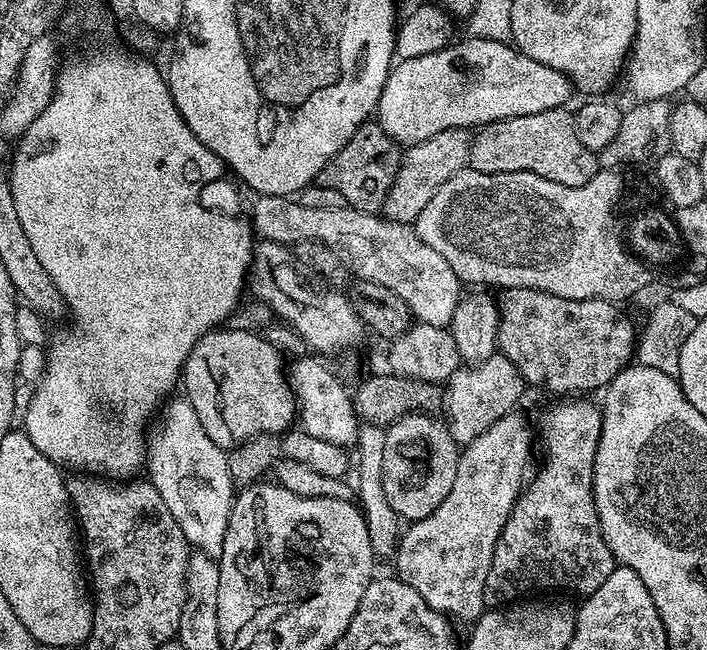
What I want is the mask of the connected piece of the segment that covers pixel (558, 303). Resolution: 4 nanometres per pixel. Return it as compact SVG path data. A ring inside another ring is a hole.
M509 288L499 297L500 305L500 325L496 335L499 355L505 356L520 372L521 378L529 385L537 384L540 388L545 388L548 392L564 392L560 394L592 394L595 388L604 390L608 383L614 379L621 370L627 368L634 356L634 349L638 343L638 332L632 329L632 324L628 321L628 316L623 312L623 307L617 306L611 300L571 300L570 298L558 298L554 294L539 292L533 288Z

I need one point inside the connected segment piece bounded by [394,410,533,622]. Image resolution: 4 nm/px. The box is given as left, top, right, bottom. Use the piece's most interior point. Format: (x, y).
(446, 556)

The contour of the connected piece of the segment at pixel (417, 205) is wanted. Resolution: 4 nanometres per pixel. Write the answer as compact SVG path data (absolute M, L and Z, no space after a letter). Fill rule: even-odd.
M463 128L442 130L442 134L434 134L434 138L426 138L422 142L405 147L400 157L400 169L390 186L390 194L386 194L386 202L382 209L385 220L393 220L399 224L412 224L422 214L426 202L434 198L434 190L446 182L446 178L454 178L468 163L468 146L470 136Z

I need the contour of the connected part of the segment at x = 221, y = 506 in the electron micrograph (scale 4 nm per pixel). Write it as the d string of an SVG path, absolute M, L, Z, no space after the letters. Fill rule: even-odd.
M187 398L176 399L169 399L163 405L160 429L148 445L146 476L158 494L162 494L162 502L166 502L166 510L174 514L174 522L182 526L189 545L203 556L219 561L234 503L228 452L206 434L192 403Z

